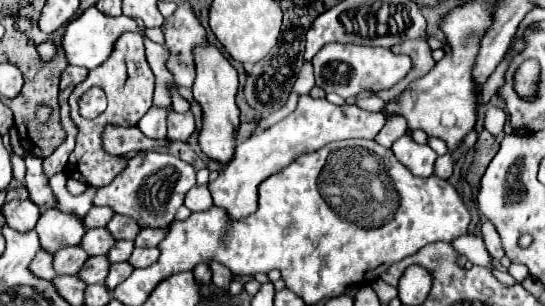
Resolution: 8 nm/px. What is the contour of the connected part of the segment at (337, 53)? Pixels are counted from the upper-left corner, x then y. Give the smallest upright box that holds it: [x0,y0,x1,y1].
[313,44,411,98]

